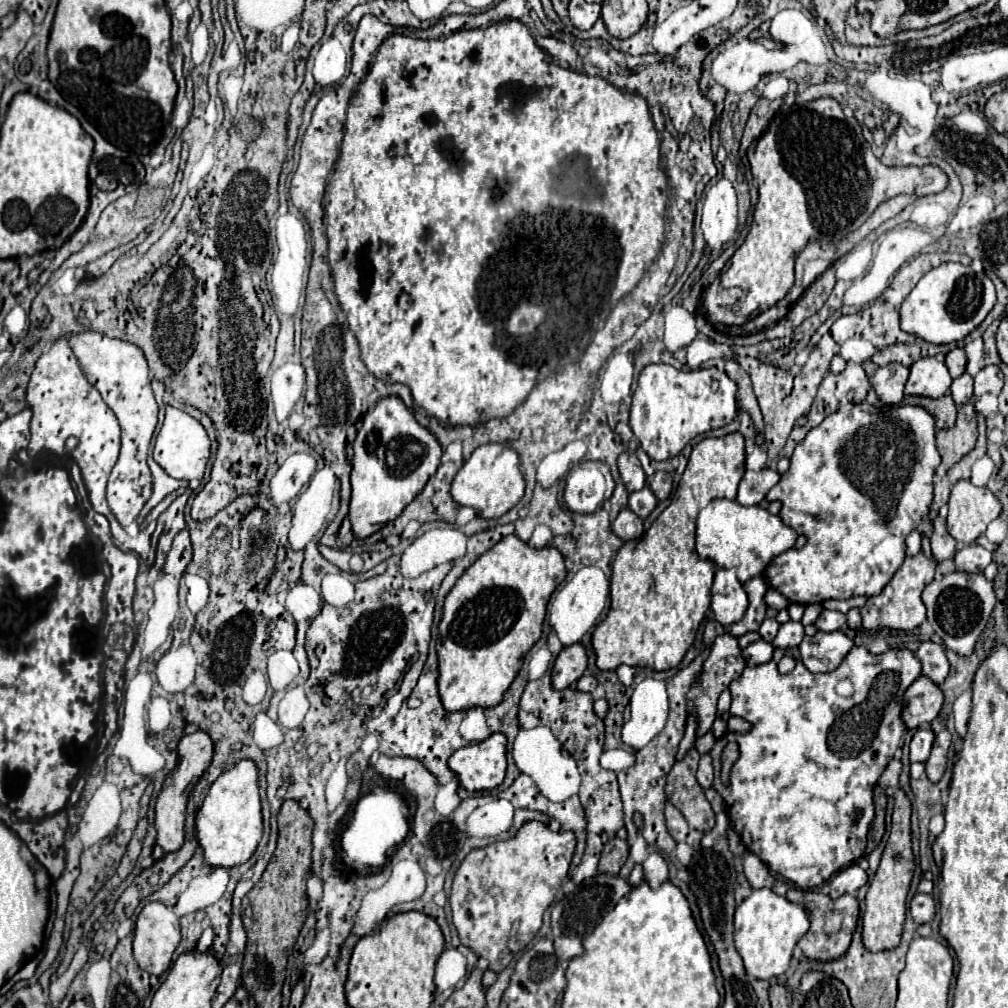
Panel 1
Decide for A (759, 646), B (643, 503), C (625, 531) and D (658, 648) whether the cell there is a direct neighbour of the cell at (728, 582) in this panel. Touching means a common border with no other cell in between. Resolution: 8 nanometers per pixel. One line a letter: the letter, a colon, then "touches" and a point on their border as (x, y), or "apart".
A: apart
B: apart
C: apart
D: touches (710, 589)

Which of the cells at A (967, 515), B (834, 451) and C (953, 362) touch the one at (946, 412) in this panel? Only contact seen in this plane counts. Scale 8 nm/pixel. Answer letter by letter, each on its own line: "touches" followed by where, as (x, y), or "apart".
A: apart
B: touches (923, 409)
C: apart

